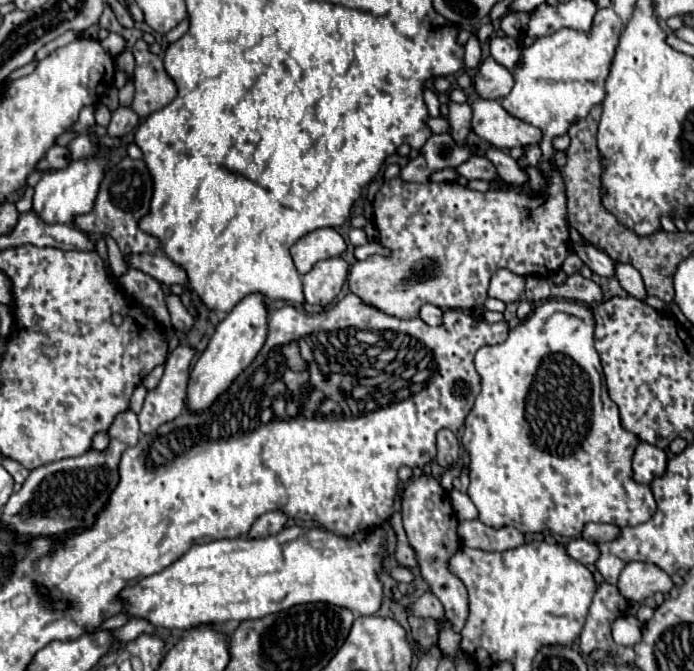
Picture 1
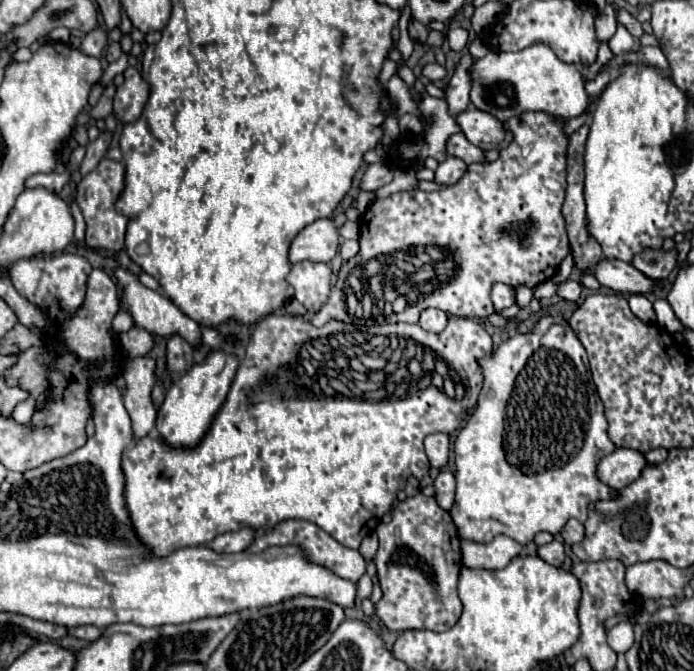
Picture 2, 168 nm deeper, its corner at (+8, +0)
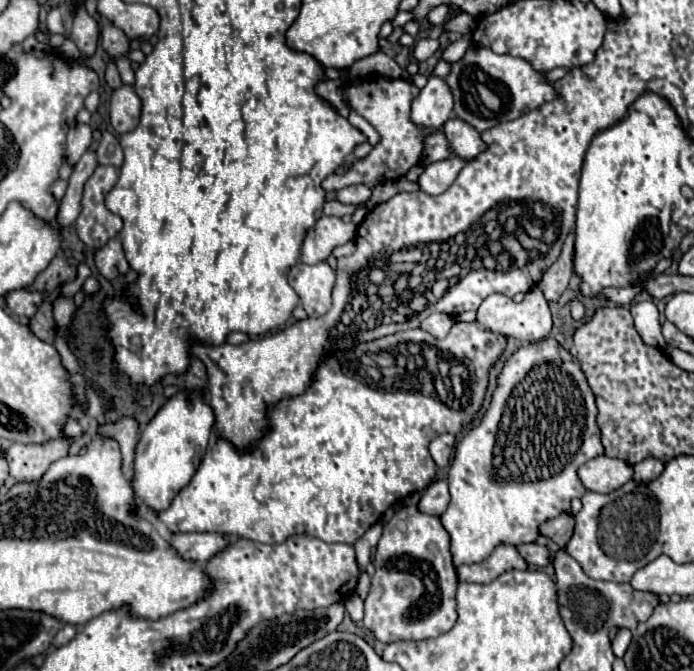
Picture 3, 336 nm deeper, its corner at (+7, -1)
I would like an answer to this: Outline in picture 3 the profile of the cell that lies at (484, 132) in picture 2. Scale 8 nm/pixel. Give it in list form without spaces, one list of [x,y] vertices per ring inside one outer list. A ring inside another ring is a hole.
[[[458,118],[448,120],[442,126],[442,132],[448,140],[448,148],[452,148],[452,154],[462,160],[476,158],[486,148],[486,144],[480,138],[480,132],[470,124],[466,124],[464,120],[458,120]]]

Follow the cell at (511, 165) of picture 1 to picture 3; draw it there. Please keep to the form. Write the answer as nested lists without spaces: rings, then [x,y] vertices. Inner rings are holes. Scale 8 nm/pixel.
[[[434,132],[424,138],[424,152],[422,152],[424,162],[438,162],[438,160],[446,160],[450,156],[452,154],[448,150],[448,142],[442,132]]]

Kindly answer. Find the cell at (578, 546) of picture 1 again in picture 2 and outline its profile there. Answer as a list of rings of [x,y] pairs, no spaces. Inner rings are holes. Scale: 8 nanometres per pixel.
[[[551,541],[549,545],[539,547],[539,557],[545,559],[547,563],[551,563],[551,565],[561,567],[563,561],[567,559],[567,555],[565,555],[565,545],[563,545],[561,541]]]

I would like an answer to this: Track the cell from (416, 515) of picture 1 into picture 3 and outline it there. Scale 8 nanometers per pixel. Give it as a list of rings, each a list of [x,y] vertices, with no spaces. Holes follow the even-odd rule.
[[[404,506],[384,526],[374,556],[374,576],[364,600],[364,626],[380,642],[426,640],[448,632],[456,624],[458,576],[452,566],[450,538],[440,518]]]

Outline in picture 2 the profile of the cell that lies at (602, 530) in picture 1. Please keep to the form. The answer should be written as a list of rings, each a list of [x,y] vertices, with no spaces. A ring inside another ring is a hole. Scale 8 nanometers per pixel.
[[[569,519],[567,525],[563,527],[561,535],[563,535],[565,543],[573,545],[573,543],[579,543],[579,539],[583,539],[583,535],[585,535],[585,527],[583,527],[583,523],[577,521],[577,519]]]

